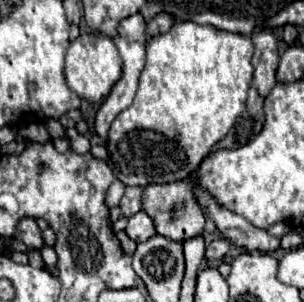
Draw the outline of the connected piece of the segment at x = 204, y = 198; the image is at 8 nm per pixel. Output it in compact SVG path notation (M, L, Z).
M193 188L197 202L203 206L203 210L207 210L209 218L215 222L215 226L219 228L219 232L223 234L223 238L229 238L229 242L251 250L259 250L263 254L267 252L275 252L281 248L281 240L271 236L267 230L253 226L251 222L247 222L243 216L237 216L235 212L229 212L227 208L221 208L213 196L209 196L205 190L201 188Z

